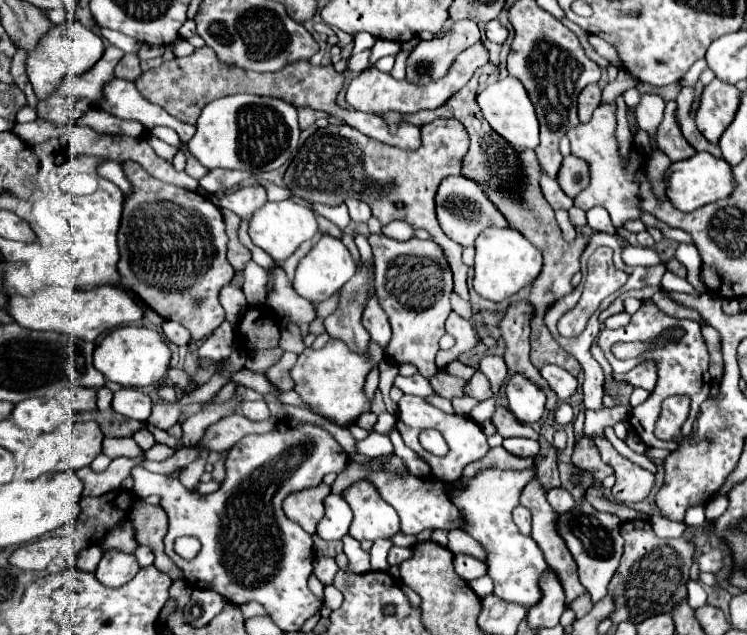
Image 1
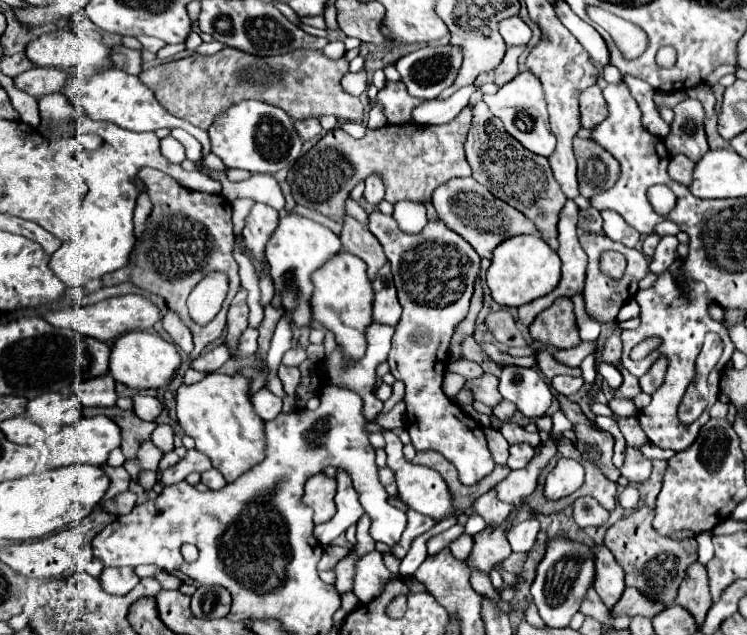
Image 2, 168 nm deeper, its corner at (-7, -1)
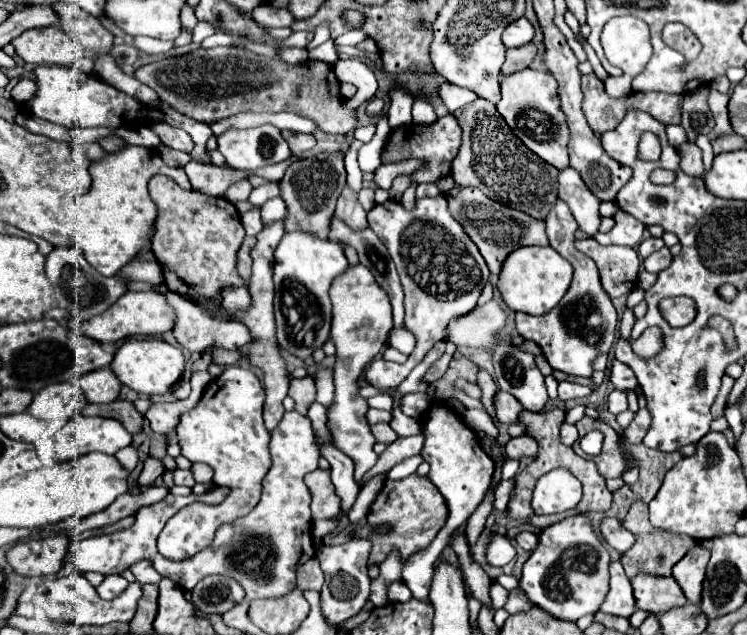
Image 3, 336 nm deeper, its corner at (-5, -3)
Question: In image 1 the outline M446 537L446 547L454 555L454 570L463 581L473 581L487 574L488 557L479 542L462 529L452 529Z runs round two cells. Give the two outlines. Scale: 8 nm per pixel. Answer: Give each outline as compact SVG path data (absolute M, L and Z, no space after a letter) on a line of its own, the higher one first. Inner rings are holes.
M452 529L447 532L448 544L447 549L451 553L458 555L464 553L465 555L472 555L476 559L483 561L487 564L487 553L485 549L477 542L469 533L462 529Z
M464 553L454 554L453 565L457 575L466 582L479 579L479 577L485 576L488 571L487 564L472 555L465 555Z

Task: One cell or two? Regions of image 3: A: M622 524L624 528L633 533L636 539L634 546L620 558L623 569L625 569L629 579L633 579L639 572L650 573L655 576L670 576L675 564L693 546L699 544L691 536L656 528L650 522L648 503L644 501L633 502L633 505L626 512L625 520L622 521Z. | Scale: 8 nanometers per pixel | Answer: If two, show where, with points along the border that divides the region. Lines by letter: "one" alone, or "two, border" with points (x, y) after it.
A: one

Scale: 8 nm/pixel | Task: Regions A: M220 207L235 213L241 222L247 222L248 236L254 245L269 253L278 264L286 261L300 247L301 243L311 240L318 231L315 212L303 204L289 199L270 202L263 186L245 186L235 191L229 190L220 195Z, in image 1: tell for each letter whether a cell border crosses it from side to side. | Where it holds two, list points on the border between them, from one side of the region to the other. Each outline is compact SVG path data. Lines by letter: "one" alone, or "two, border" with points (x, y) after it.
A: two, border (268, 201), (253, 213), (249, 222)

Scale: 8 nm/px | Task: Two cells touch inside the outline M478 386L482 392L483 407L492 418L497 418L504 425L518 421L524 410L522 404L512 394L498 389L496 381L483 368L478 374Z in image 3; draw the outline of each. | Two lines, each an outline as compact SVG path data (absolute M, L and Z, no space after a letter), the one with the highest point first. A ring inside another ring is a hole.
M480 368L478 374L478 386L482 392L482 403L484 409L492 416L492 418L496 418L494 396L498 391L498 385L496 385L496 381L494 381L492 376L490 376L489 372L483 368Z
M500 389L495 393L494 405L496 418L504 425L516 423L524 410L522 404L515 396Z

